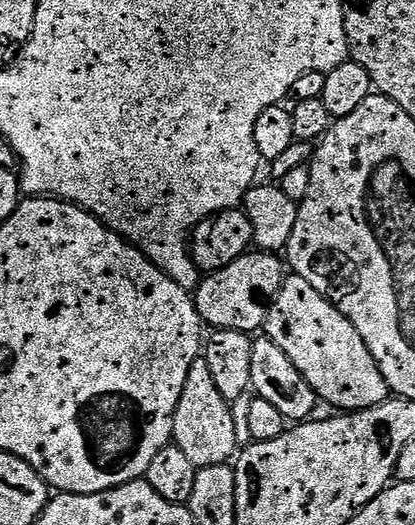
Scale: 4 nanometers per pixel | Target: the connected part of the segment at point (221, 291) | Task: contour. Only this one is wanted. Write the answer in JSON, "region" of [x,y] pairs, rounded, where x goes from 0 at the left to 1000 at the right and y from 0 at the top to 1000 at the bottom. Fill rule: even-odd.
{"region":[[[614,486],[583,488],[530,518],[487,528],[480,547],[467,550],[465,570],[492,619],[540,632],[598,636],[614,636],[614,630],[624,632],[636,623],[643,596],[682,549],[687,520],[682,522],[682,503],[670,486]]]}

